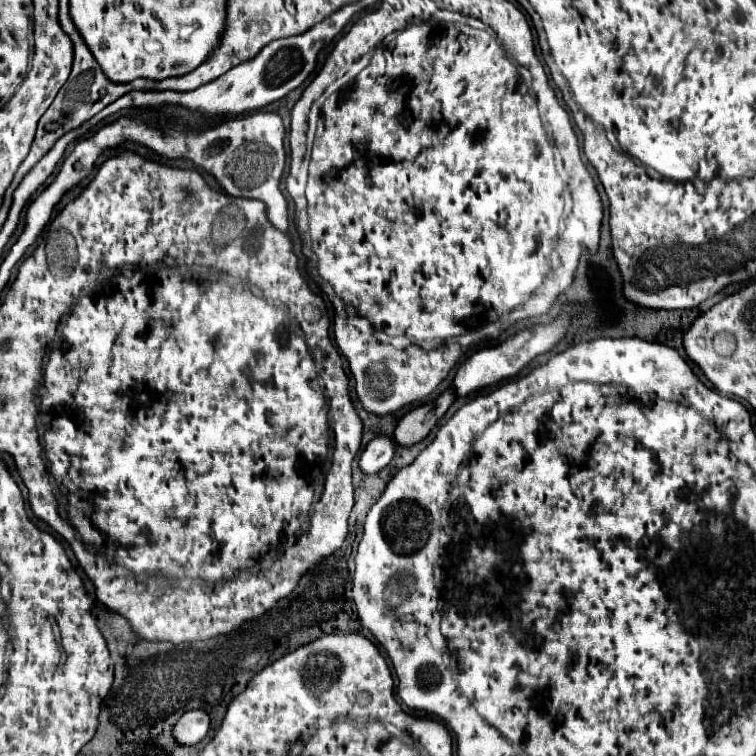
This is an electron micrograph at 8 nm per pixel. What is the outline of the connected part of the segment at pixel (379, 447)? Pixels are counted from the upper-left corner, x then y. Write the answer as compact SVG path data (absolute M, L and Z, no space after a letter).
M376 436L360 456L360 470L364 474L374 474L382 470L394 458L394 438L392 436Z

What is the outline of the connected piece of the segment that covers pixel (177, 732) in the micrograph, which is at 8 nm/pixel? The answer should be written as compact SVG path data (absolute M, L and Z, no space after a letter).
M192 710L186 712L178 724L174 726L174 736L180 744L194 746L198 744L210 730L210 716L204 710Z

